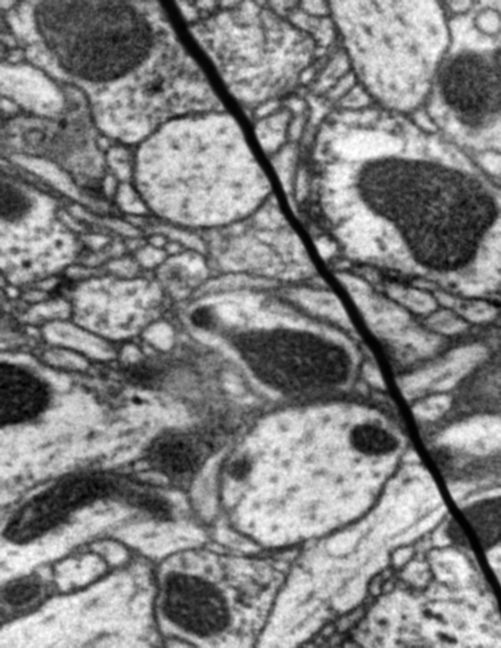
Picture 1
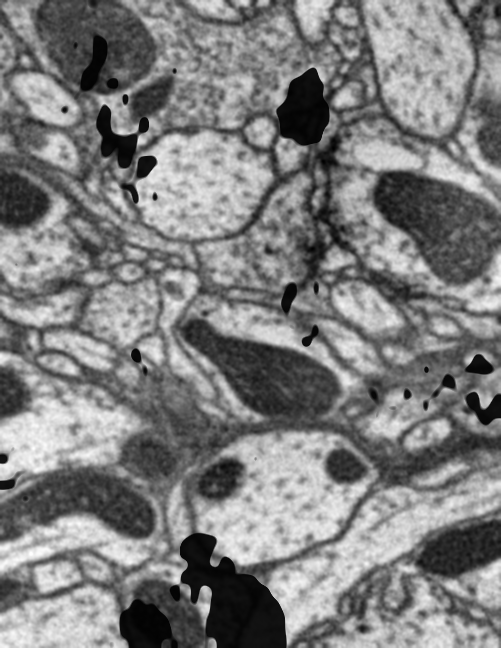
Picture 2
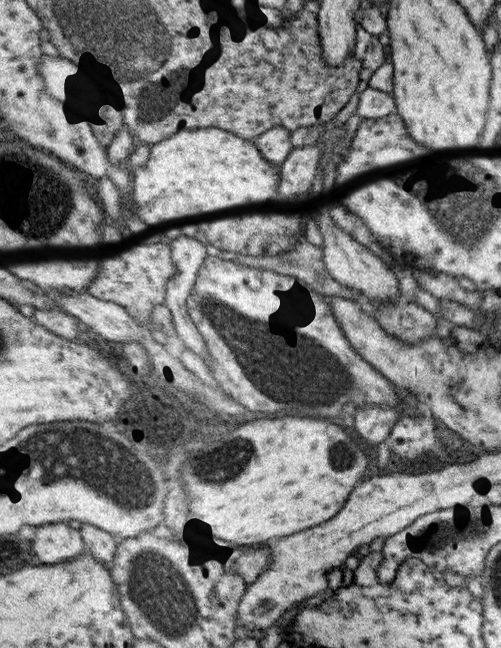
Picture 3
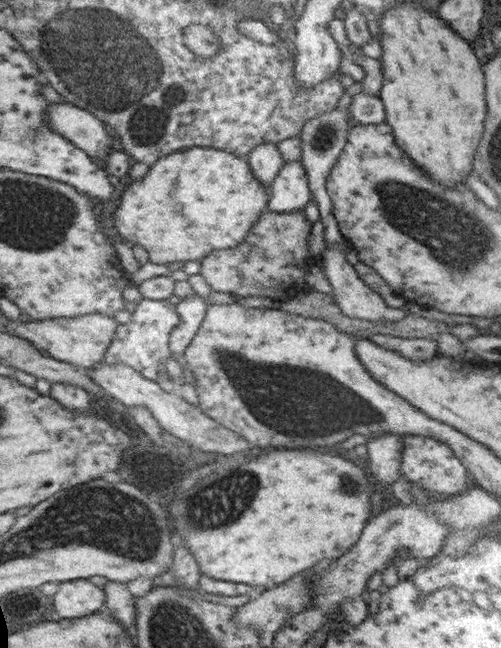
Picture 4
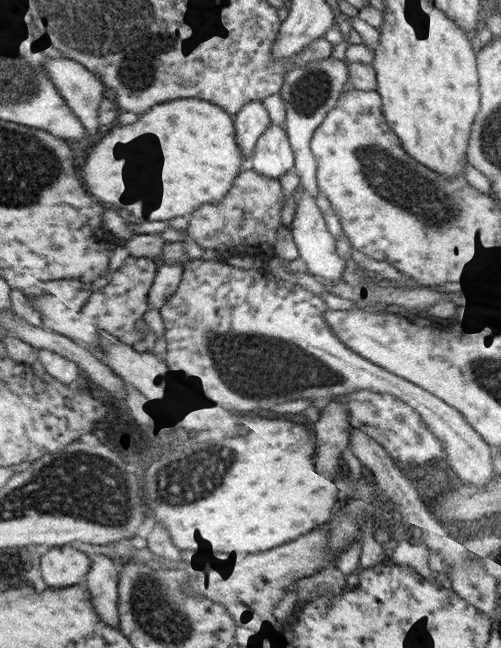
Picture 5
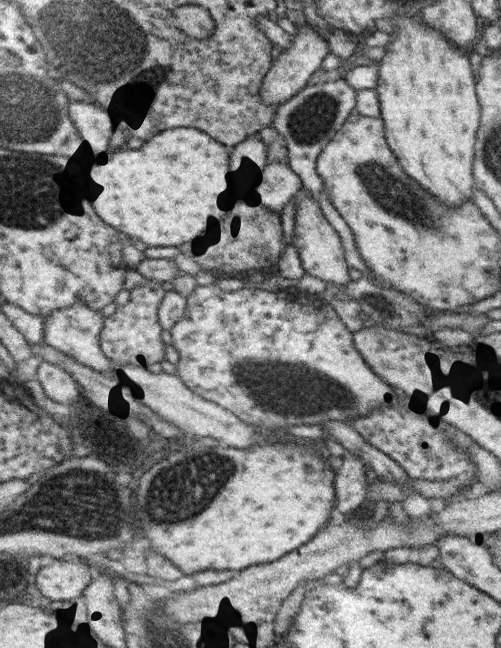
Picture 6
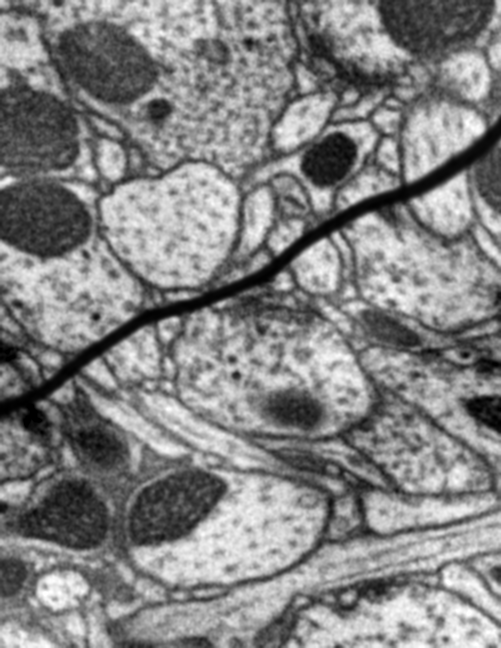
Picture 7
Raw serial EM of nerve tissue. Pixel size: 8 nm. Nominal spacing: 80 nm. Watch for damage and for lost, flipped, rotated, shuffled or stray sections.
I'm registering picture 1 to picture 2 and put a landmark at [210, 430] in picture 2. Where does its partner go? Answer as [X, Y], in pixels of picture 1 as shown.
[226, 416]

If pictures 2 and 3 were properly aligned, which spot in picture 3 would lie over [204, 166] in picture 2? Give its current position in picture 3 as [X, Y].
[218, 166]

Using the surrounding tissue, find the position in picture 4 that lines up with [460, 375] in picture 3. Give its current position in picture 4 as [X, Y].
[480, 393]

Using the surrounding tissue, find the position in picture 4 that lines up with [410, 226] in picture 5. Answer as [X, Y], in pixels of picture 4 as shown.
[428, 257]

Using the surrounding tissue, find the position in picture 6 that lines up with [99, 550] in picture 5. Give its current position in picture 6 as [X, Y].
[98, 565]

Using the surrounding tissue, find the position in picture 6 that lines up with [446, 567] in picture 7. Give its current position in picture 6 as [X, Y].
[445, 544]

